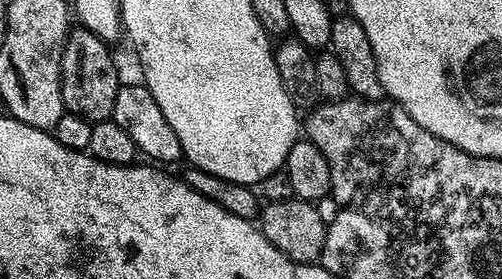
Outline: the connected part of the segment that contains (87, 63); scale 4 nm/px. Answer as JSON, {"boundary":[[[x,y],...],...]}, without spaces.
{"boundary":[[[75,26],[66,36],[62,50],[62,105],[69,114],[84,117],[93,124],[113,116],[120,80],[110,51],[106,42],[87,27]]]}

